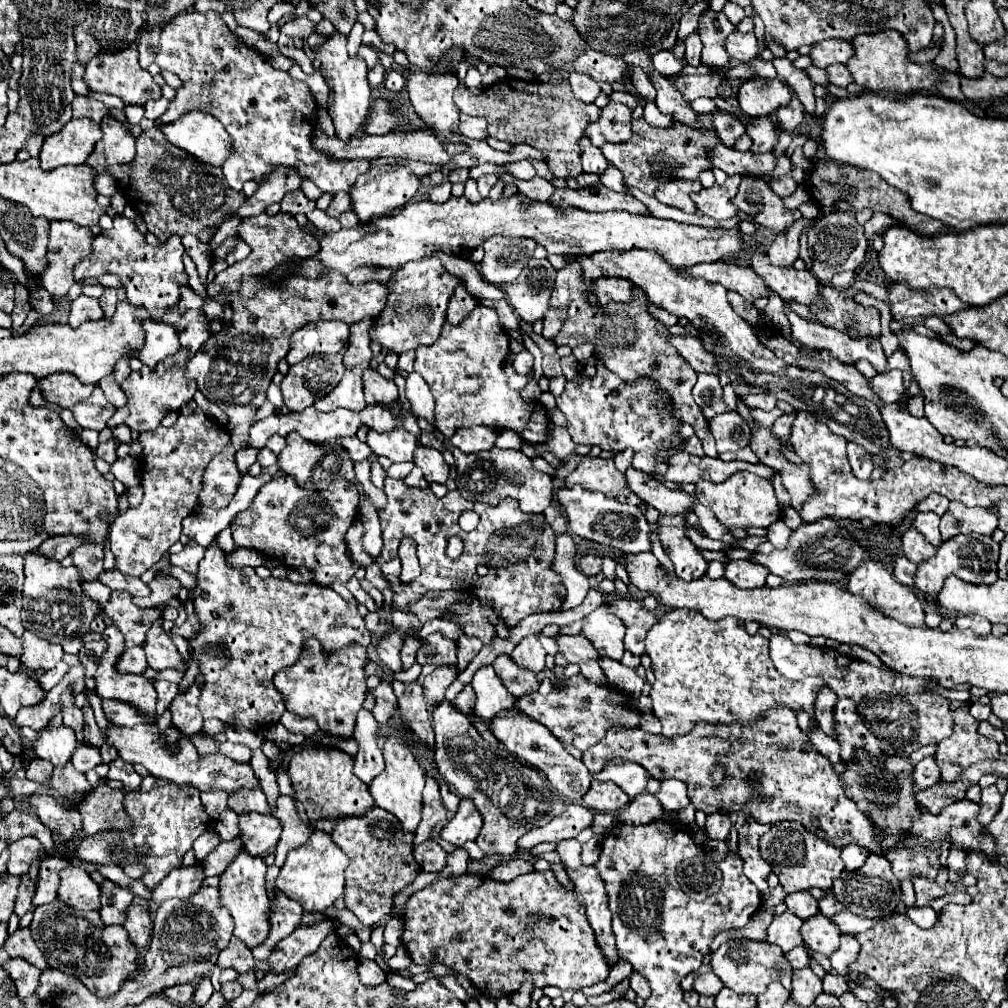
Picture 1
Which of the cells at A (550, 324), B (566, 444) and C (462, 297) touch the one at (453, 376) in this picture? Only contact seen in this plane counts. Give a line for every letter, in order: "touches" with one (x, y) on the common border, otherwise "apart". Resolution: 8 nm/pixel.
A: apart
B: touches (548, 436)
C: touches (465, 317)

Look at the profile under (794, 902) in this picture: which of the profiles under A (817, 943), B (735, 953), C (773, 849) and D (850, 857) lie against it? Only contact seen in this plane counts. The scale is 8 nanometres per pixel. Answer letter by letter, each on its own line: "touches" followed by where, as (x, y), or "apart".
A: touches (811, 915)
B: apart
C: touches (798, 891)
D: apart

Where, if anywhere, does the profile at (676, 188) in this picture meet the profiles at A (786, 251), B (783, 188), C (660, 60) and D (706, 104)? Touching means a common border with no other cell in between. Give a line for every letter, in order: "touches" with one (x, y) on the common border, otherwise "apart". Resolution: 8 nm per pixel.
A: apart
B: apart
C: apart
D: apart

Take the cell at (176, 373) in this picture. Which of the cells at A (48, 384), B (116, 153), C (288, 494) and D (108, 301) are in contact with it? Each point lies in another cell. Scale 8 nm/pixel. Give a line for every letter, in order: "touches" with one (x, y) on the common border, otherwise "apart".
A: apart
B: apart
C: apart
D: apart

